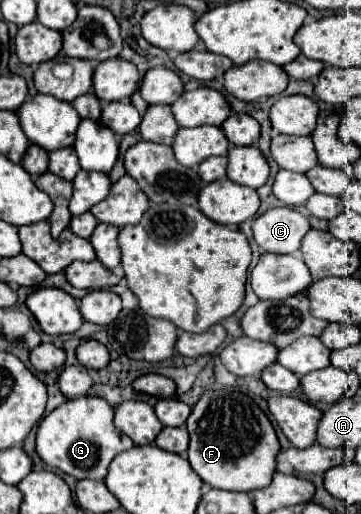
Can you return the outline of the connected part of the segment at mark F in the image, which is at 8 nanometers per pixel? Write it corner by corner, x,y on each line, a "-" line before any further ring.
231,387
207,391
195,403
185,427
191,437
187,449
189,463
211,487
255,491
271,483
275,473
275,457
281,445
271,421
249,395

